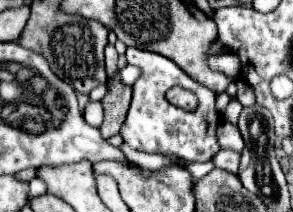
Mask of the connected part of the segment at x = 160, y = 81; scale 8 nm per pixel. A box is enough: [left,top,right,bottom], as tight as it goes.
[120,48,220,162]

